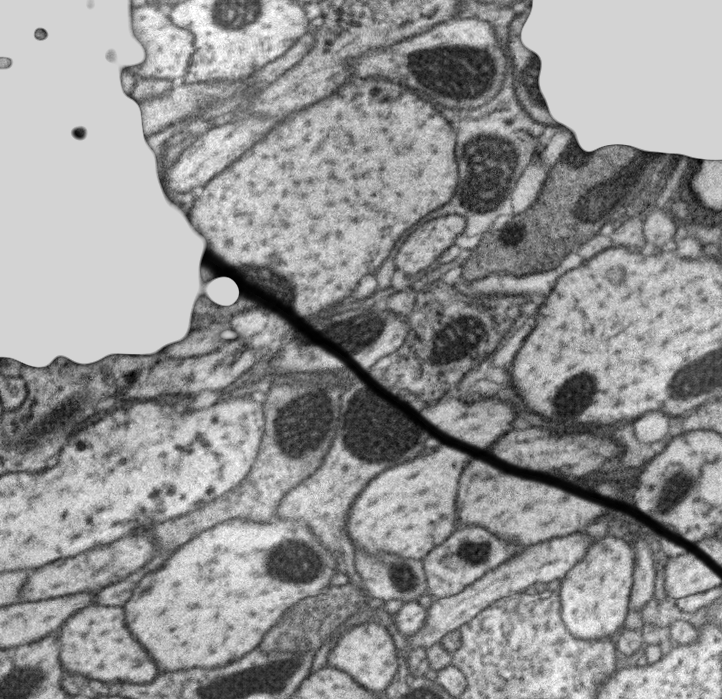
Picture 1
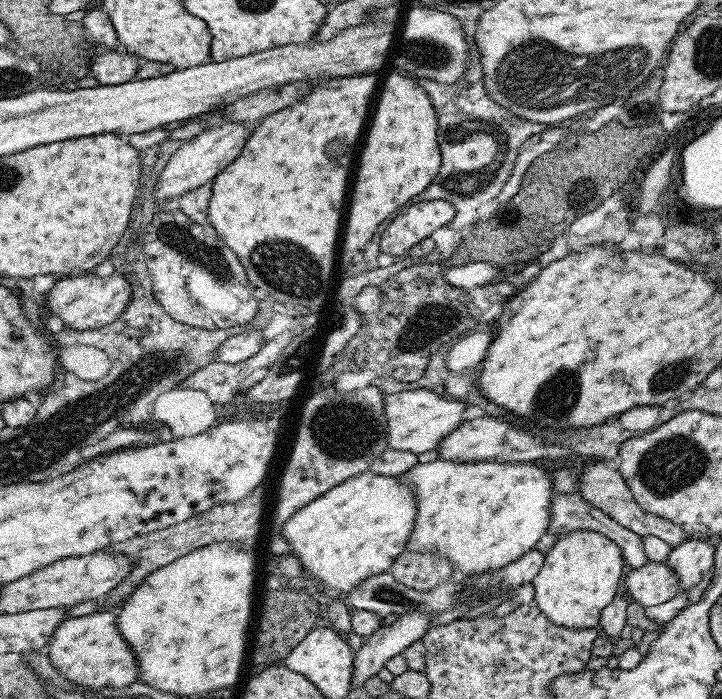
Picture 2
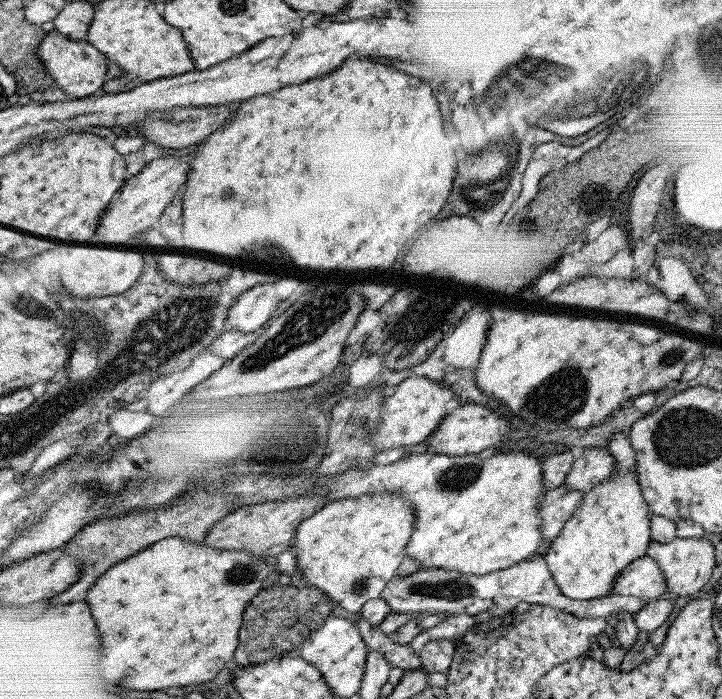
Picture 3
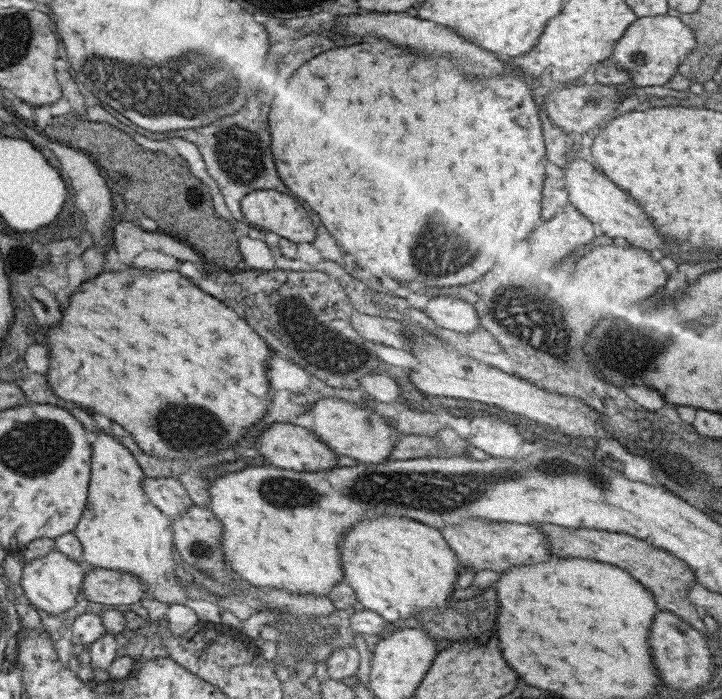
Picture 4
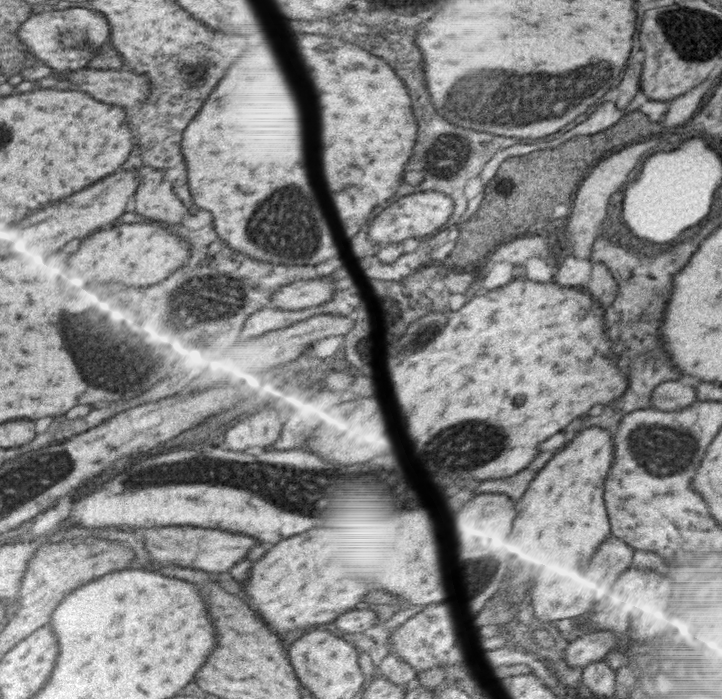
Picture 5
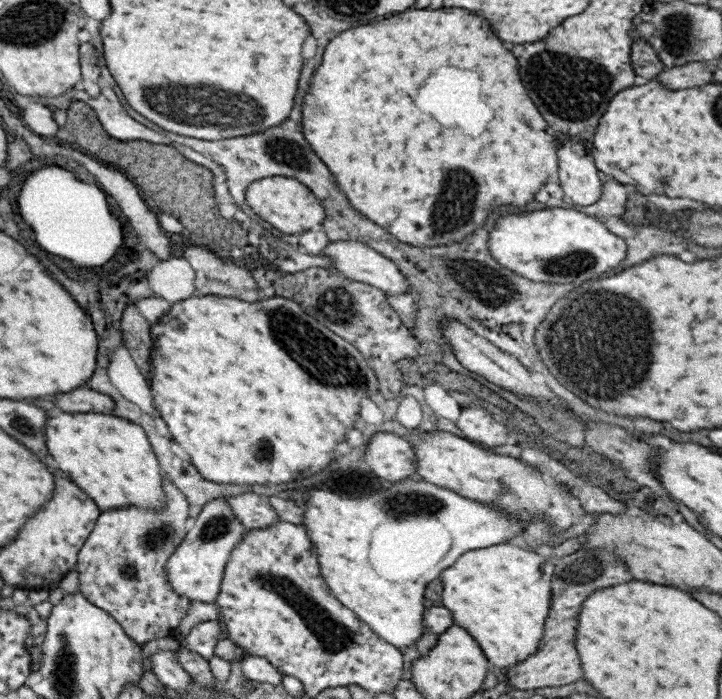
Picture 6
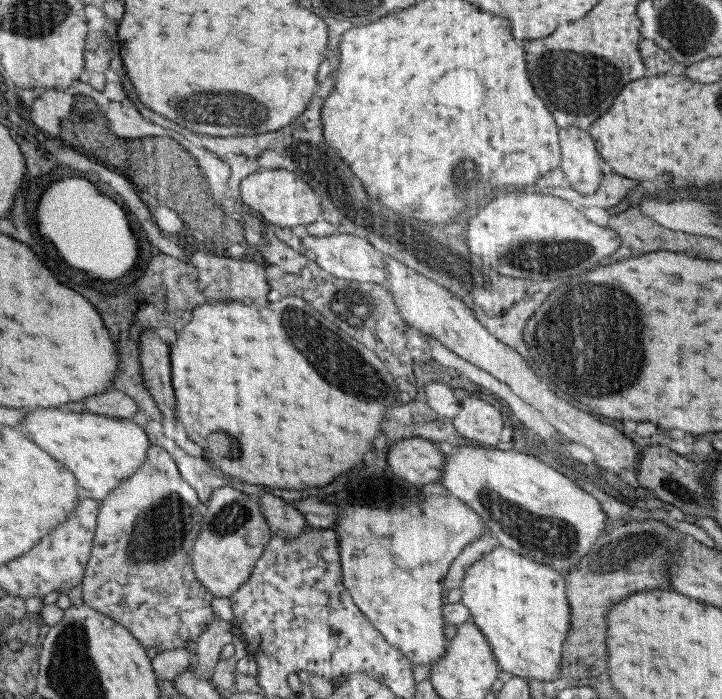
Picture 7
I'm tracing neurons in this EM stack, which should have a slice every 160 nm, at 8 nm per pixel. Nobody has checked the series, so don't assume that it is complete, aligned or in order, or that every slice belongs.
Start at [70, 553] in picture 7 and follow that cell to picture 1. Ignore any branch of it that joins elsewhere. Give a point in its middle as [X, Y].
[694, 484]

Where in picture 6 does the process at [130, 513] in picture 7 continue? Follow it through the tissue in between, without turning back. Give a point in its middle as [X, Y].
[123, 569]

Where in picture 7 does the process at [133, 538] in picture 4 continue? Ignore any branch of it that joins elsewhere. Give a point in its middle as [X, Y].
[101, 451]

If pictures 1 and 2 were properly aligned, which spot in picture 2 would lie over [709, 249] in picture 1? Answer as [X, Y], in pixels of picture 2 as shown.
[712, 238]

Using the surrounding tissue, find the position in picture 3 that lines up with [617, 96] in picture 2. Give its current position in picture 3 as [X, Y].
[631, 103]

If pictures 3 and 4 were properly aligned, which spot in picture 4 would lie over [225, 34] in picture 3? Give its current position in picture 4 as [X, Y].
[492, 25]

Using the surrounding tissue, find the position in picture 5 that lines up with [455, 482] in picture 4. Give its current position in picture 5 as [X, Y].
[288, 482]

